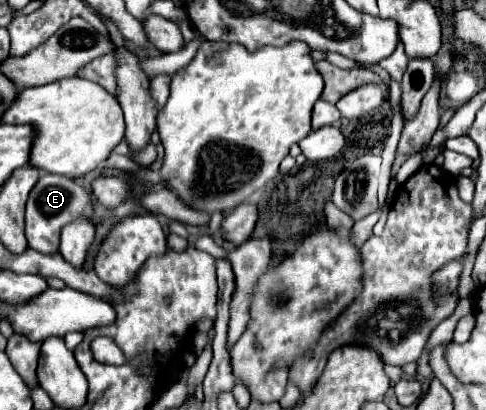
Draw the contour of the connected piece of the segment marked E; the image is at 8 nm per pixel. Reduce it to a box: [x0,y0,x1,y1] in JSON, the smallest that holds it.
[25,174,93,252]

